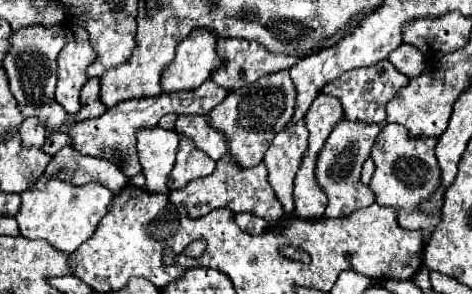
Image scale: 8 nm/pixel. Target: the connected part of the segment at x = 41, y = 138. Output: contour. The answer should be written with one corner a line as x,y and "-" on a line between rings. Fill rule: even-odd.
24,119
20,129
20,139
22,139
22,147
38,147
42,149
44,147
44,141
46,141
46,129
42,129
42,125
38,125
38,119

